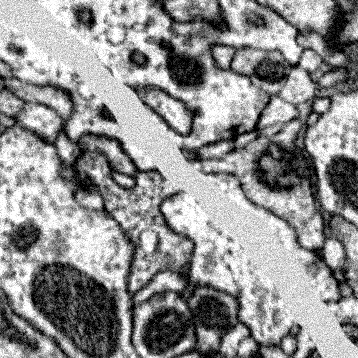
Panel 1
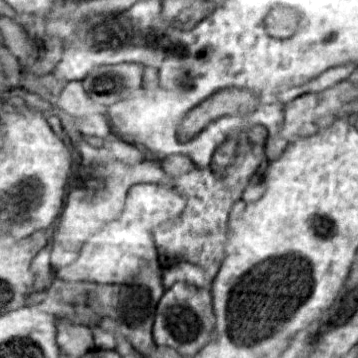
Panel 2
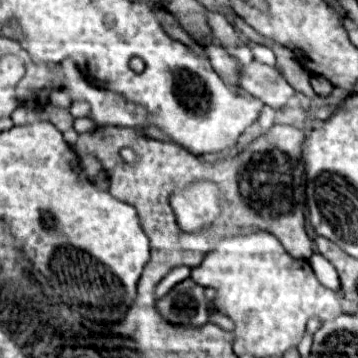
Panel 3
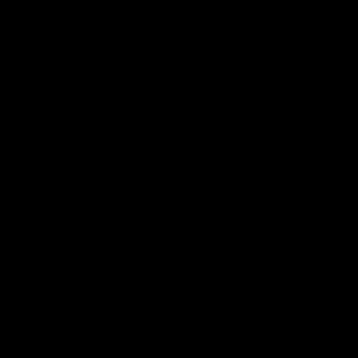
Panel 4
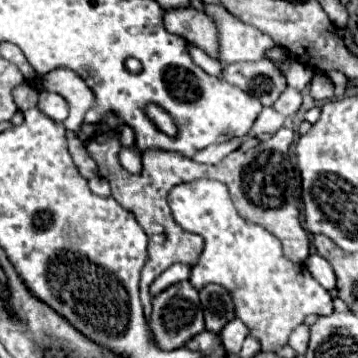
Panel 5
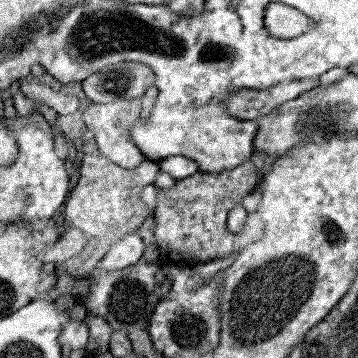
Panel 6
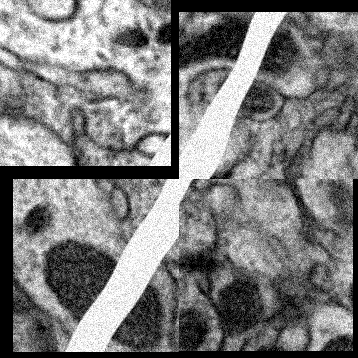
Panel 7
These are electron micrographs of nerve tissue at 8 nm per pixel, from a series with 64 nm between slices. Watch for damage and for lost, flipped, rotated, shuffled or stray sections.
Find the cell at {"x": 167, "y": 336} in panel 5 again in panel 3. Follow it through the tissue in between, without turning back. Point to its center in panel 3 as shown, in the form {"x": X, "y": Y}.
{"x": 188, "y": 305}

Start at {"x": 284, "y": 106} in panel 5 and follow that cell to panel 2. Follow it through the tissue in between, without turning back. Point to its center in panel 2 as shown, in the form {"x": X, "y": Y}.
{"x": 74, "y": 102}

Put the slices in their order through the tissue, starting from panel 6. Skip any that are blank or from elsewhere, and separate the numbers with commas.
6, 7, 2, 1, 5, 3

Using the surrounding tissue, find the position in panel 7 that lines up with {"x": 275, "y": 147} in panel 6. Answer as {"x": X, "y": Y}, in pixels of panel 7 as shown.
{"x": 63, "y": 128}

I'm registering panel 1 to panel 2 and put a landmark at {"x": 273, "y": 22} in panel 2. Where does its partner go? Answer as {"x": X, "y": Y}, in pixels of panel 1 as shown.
{"x": 91, "y": 15}

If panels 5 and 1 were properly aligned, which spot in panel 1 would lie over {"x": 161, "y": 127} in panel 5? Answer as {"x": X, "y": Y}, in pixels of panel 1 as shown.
{"x": 171, "y": 117}

